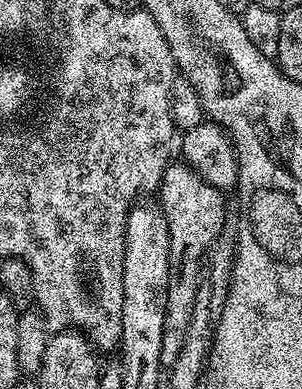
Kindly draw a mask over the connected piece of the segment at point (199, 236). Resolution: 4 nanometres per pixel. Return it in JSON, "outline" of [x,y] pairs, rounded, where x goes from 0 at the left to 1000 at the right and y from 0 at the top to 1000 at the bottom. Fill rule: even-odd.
{"outline":[[[573,414],[556,422],[523,483],[523,530],[540,542],[563,589],[563,630],[573,648],[589,650],[589,694],[576,707],[570,746],[556,753],[556,802],[536,866],[530,931],[563,938],[603,907],[609,861],[623,853],[636,815],[636,787],[649,781],[656,740],[649,725],[669,717],[669,681],[699,648],[705,625],[735,599],[748,578],[742,563],[745,494],[695,476],[652,440],[639,440],[606,414]]]}

